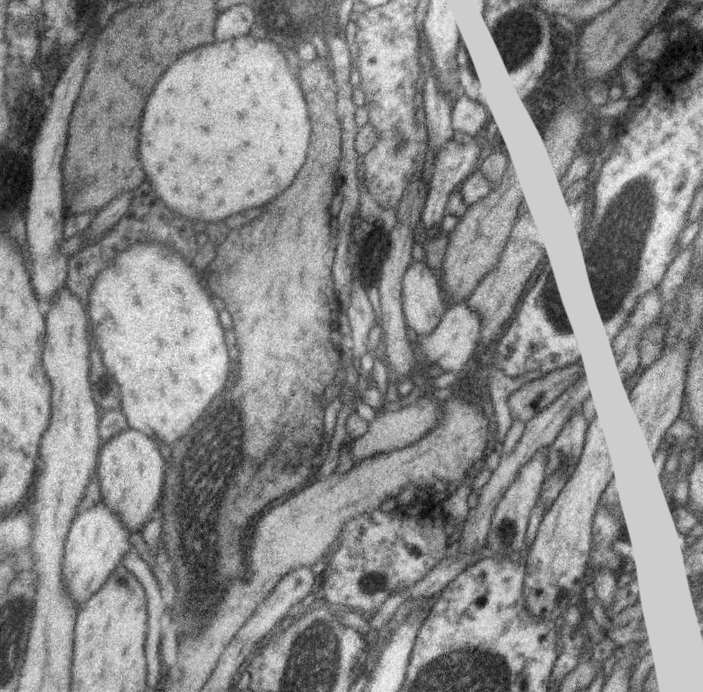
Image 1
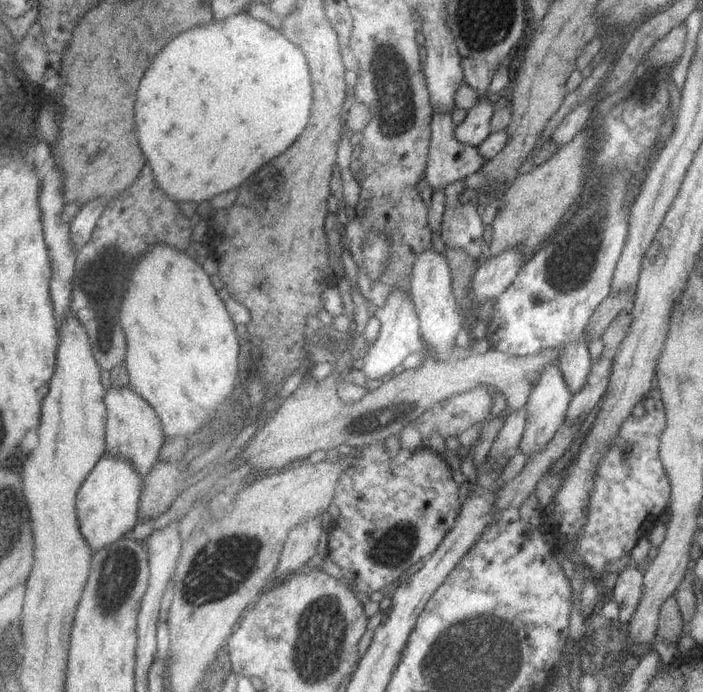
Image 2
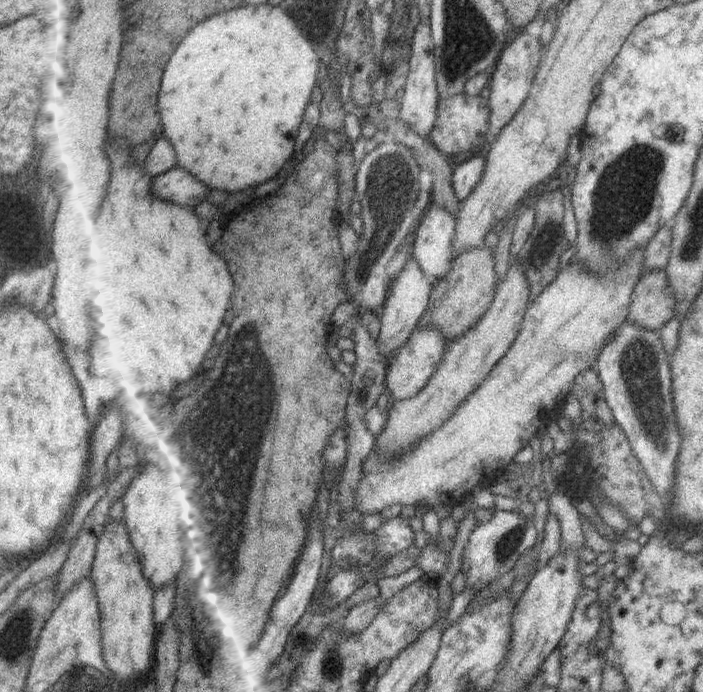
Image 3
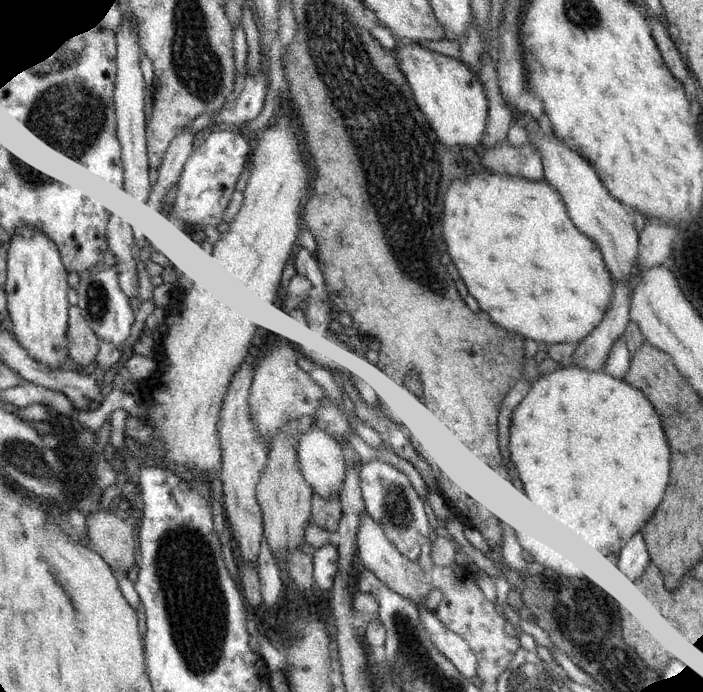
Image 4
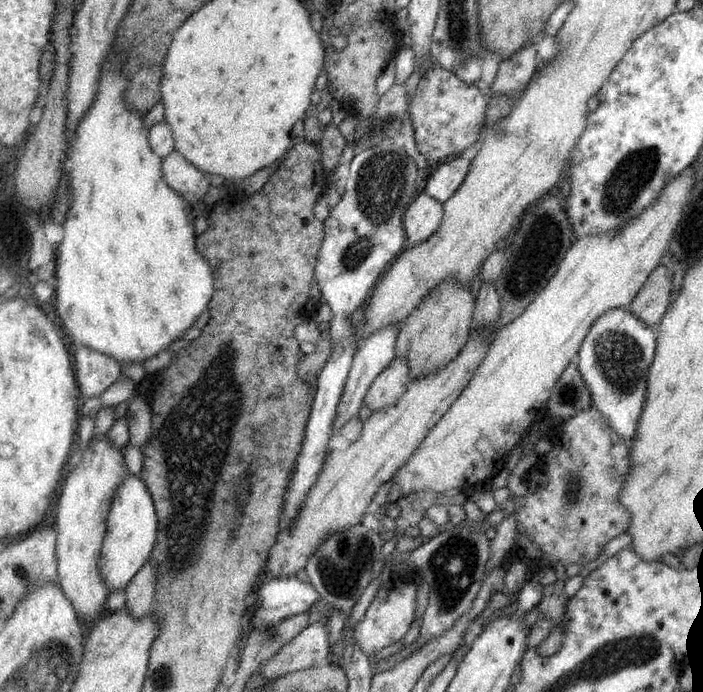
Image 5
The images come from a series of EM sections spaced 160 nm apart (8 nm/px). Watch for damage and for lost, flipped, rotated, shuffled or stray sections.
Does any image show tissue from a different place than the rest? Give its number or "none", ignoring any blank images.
none

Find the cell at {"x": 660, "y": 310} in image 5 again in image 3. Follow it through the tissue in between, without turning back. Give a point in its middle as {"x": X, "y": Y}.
{"x": 652, "y": 305}

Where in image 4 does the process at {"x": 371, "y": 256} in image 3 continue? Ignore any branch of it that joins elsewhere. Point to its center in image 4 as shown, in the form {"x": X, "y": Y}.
{"x": 395, "y": 504}

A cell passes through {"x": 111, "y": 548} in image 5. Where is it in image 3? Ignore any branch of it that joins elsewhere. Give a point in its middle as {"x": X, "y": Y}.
{"x": 151, "y": 505}

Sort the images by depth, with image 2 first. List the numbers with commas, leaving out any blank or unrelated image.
2, 1, 4, 3, 5

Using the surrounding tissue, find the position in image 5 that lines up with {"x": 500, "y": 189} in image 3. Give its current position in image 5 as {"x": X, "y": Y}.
{"x": 491, "y": 192}

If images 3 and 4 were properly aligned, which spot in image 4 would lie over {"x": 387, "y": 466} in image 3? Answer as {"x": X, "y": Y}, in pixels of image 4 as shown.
{"x": 256, "y": 251}

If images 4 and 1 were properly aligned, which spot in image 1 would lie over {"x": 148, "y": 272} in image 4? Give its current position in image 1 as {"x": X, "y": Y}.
{"x": 450, "y": 532}

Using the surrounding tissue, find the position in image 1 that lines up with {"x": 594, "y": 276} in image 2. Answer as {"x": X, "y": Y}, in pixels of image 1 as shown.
{"x": 619, "y": 301}

